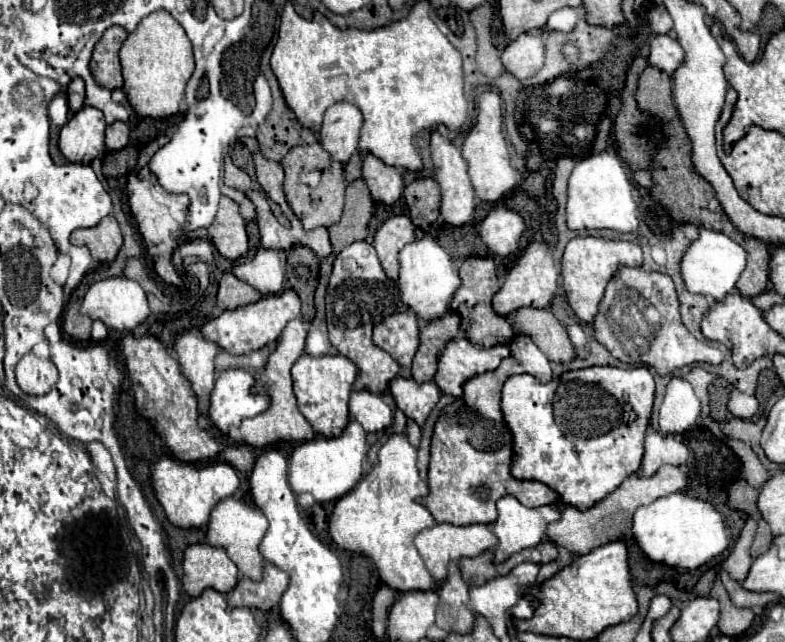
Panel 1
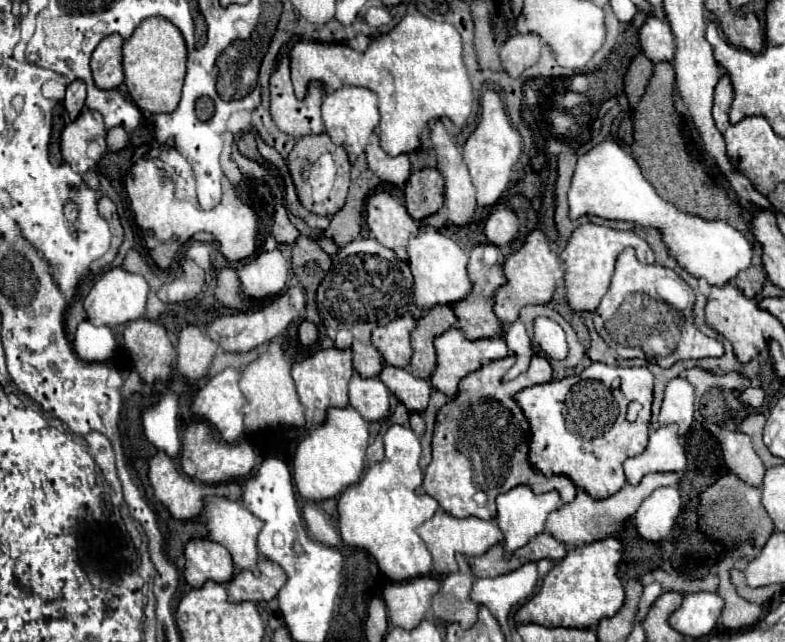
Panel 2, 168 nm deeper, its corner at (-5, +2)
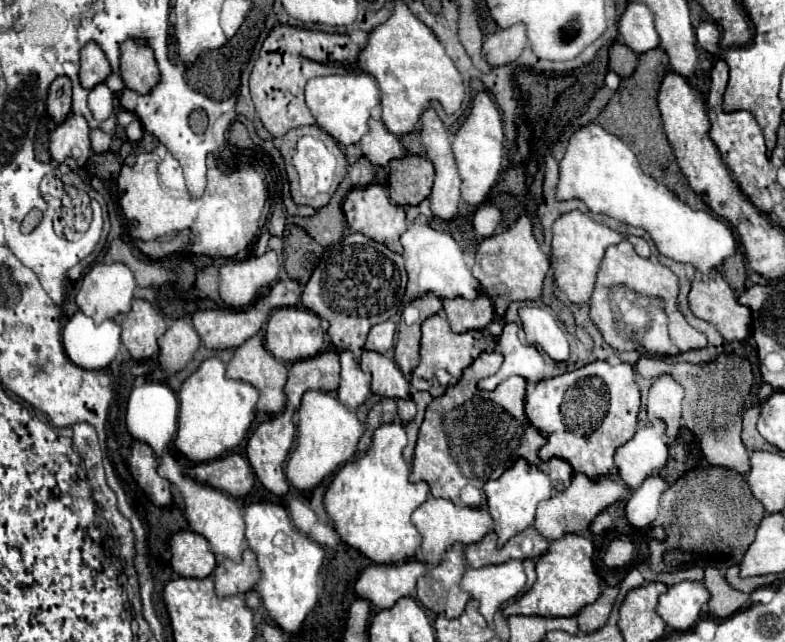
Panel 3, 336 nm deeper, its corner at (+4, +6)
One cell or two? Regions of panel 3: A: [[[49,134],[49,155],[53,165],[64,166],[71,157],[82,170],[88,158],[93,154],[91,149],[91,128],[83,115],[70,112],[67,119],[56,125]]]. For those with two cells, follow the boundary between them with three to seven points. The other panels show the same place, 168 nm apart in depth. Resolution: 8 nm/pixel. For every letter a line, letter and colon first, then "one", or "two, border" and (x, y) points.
A: one

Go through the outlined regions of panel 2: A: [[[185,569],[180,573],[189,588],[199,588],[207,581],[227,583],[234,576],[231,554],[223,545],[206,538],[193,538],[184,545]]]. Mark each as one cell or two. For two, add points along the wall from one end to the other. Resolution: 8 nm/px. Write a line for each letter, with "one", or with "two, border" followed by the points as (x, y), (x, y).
A: one

